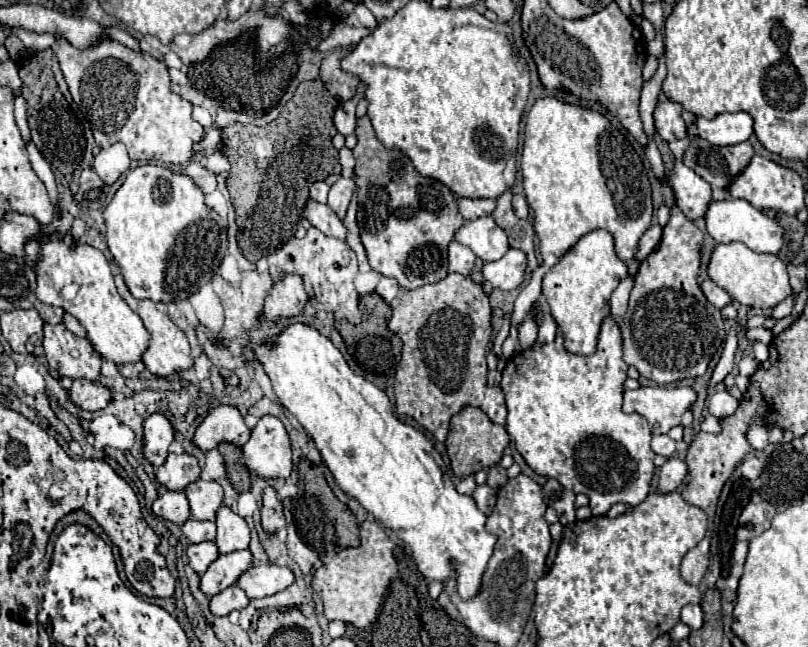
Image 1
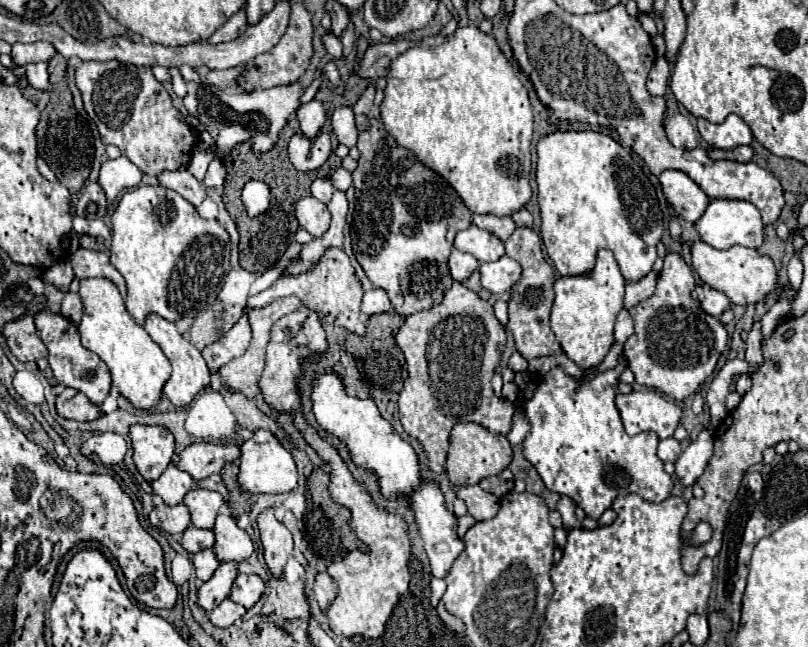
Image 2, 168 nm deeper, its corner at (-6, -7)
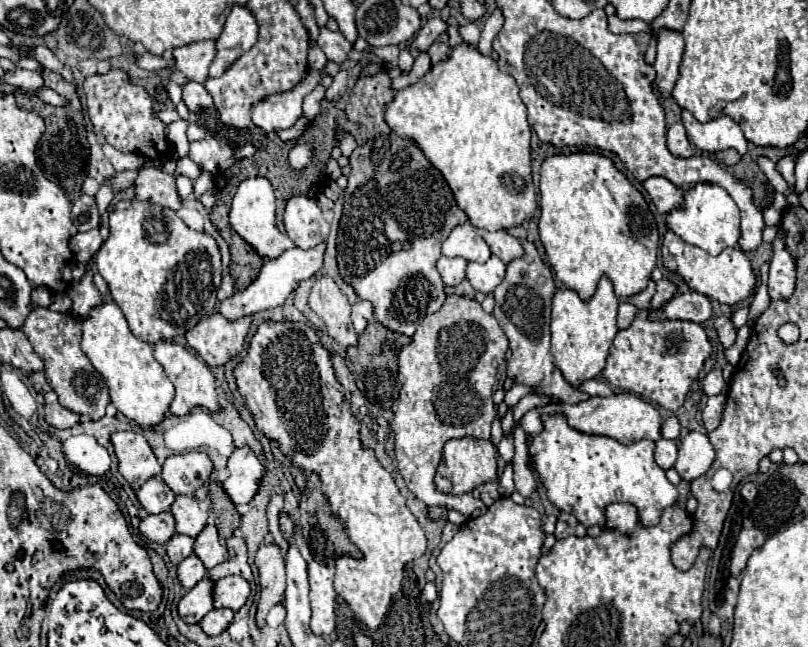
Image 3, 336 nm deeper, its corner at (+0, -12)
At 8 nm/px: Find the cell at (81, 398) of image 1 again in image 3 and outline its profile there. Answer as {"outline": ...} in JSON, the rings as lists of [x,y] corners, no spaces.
{"outline":[[[48,391],[44,395],[44,419],[48,425],[56,427],[56,429],[68,429],[74,427],[80,417],[76,413],[72,413],[70,409],[64,409],[62,405],[58,405],[58,395],[54,391]]]}

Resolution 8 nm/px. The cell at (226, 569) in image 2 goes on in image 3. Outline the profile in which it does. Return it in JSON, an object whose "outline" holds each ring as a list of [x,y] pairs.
{"outline":[[[204,577],[202,581],[196,583],[196,587],[192,591],[188,591],[180,603],[178,603],[178,615],[186,621],[186,623],[198,623],[208,611],[214,609],[212,605],[212,587],[214,581],[210,581],[208,577]]]}

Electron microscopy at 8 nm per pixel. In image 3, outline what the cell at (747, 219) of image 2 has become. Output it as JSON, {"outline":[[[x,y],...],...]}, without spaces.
{"outline":[[[694,183],[690,189],[686,189],[682,207],[670,211],[666,215],[666,223],[680,239],[704,249],[710,255],[718,255],[726,247],[738,247],[740,211],[732,197],[716,183]]]}

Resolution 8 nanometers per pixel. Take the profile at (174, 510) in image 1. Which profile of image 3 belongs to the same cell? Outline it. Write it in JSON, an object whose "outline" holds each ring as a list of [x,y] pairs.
{"outline":[[[164,511],[164,513],[158,513],[158,515],[148,515],[146,519],[140,521],[140,533],[146,539],[164,545],[174,535],[174,517],[172,517],[172,513]]]}

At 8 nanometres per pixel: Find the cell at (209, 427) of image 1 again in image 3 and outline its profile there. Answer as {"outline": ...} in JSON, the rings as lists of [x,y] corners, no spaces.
{"outline":[[[180,453],[170,455],[162,465],[162,481],[176,495],[194,495],[198,487],[202,487],[212,473],[212,461],[206,453]]]}

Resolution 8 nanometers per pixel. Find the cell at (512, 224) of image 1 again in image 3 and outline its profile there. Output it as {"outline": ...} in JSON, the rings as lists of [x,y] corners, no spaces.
{"outline":[[[524,241],[522,247],[524,255],[508,265],[504,281],[494,289],[494,317],[506,333],[512,351],[512,359],[508,361],[508,377],[518,385],[532,387],[536,395],[550,395],[556,401],[580,403],[588,399],[588,395],[564,381],[560,371],[554,367],[550,353],[550,307],[556,291],[552,271],[540,259],[530,241]]]}

